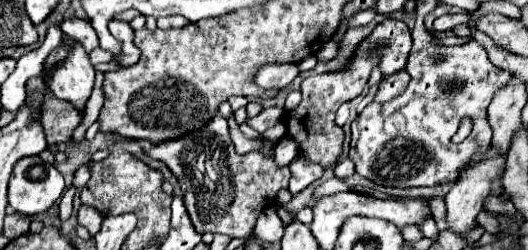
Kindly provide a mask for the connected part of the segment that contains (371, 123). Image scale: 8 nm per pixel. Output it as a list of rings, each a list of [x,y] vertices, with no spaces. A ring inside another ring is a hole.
[[[417,16],[411,36],[413,36],[413,48],[405,66],[405,70],[411,76],[407,90],[389,102],[369,104],[351,124],[353,136],[349,146],[349,158],[355,162],[355,170],[359,176],[369,178],[379,186],[413,188],[413,186],[435,186],[435,184],[455,182],[459,166],[465,166],[471,158],[479,158],[479,154],[483,154],[483,150],[487,150],[487,146],[491,144],[487,106],[495,90],[499,90],[499,86],[505,86],[511,80],[511,72],[495,68],[489,62],[483,46],[479,46],[477,42],[469,40],[461,46],[435,46],[431,42],[433,36],[423,26],[423,16]],[[463,118],[469,118],[473,122],[473,130],[463,142],[455,144],[451,142],[451,138],[455,136]]]

